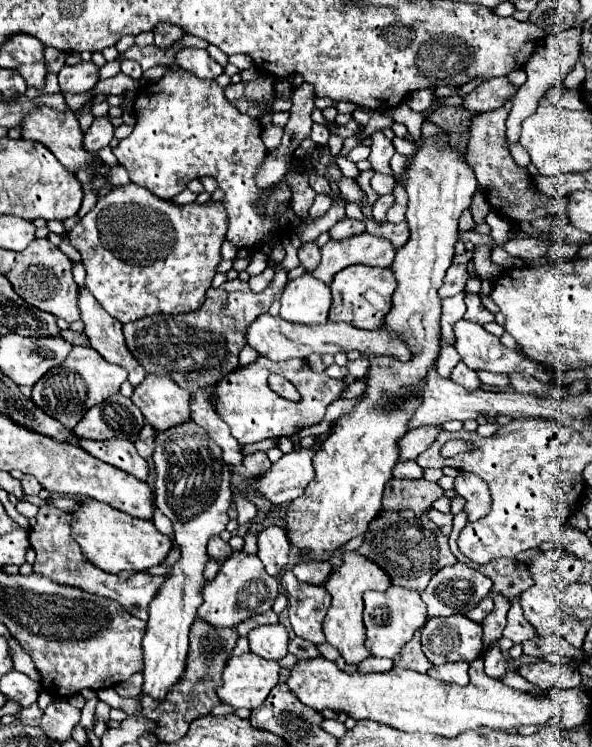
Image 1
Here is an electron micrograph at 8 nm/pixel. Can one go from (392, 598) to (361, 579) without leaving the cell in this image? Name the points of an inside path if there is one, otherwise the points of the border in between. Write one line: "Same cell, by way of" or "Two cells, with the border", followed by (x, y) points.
Two cells, with the border (370, 656), (364, 642), (365, 628), (362, 618), (364, 601), (362, 596), (365, 591), (386, 591), (392, 584)

